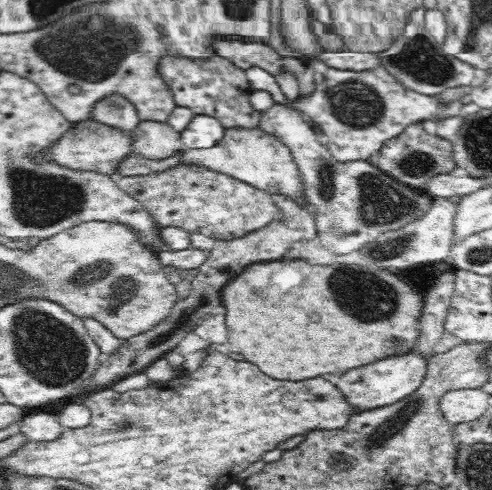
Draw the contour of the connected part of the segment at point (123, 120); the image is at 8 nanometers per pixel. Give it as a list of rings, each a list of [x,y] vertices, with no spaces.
[[[110,96],[99,101],[88,119],[129,132],[141,121],[133,105],[120,96]]]

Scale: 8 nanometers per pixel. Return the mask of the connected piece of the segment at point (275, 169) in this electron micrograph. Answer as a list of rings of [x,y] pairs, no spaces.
[[[232,127],[226,129],[223,138],[214,146],[203,149],[185,149],[180,152],[184,165],[200,165],[210,170],[237,178],[264,193],[283,196],[308,213],[314,214],[314,207],[305,197],[305,186],[300,169],[292,156],[290,148],[276,137],[258,127]]]

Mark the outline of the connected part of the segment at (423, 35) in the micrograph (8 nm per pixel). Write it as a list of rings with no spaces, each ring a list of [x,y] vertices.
[[[420,5],[409,14],[404,32],[390,45],[388,50],[378,52],[380,67],[391,72],[405,87],[420,94],[438,95],[447,88],[468,86],[474,80],[476,68],[452,55],[444,54],[441,44],[434,42],[425,27],[425,12]]]

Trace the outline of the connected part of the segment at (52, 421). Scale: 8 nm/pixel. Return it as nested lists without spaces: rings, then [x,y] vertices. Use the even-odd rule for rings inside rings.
[[[45,411],[24,415],[19,425],[21,435],[27,440],[38,442],[60,438],[61,431],[64,430],[57,415]]]

